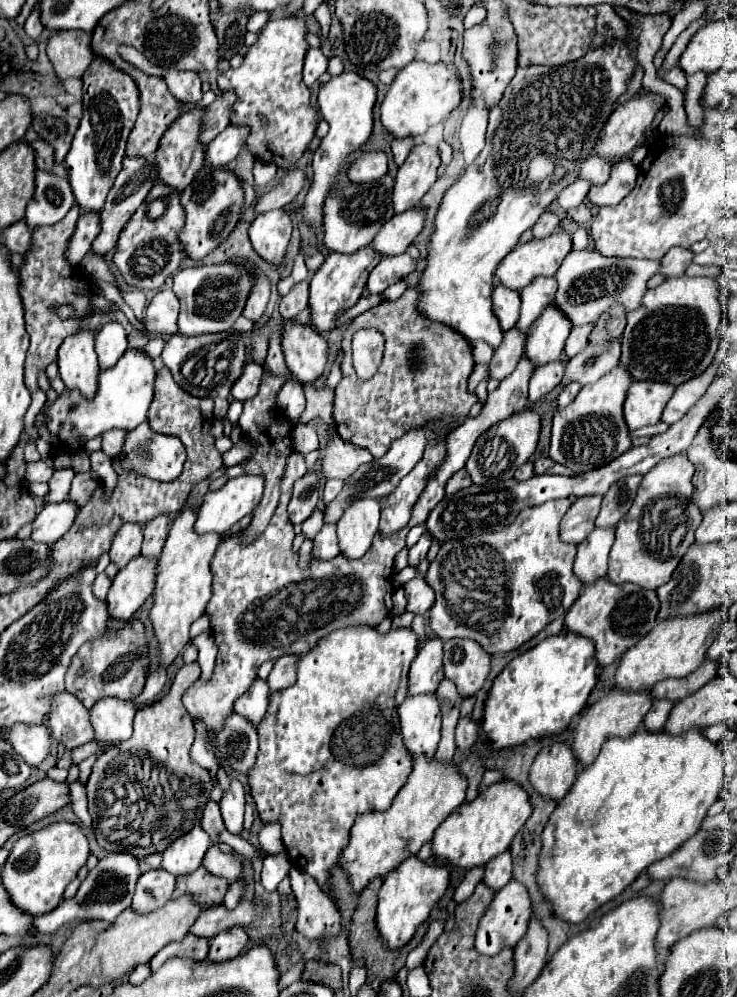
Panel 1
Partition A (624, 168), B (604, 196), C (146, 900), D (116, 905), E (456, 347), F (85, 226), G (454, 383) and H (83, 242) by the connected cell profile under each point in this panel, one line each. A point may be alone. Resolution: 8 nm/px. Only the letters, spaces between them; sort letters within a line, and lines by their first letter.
A B
C
D
E G
F H

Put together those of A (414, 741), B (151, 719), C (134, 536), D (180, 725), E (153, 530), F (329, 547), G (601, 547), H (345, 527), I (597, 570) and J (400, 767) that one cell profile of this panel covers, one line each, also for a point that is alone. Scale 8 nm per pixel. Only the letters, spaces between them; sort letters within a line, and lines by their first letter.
A
B D
C
E
F
G I
H
J

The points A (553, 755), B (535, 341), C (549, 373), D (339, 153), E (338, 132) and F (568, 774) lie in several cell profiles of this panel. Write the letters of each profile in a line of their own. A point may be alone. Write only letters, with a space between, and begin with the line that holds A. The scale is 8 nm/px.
A F
B
C
D E

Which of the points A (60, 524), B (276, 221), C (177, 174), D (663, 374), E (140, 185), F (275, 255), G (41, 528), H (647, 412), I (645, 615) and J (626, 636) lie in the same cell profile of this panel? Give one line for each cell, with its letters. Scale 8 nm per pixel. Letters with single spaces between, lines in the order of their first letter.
A G
B F
C
D
E
H
I J

